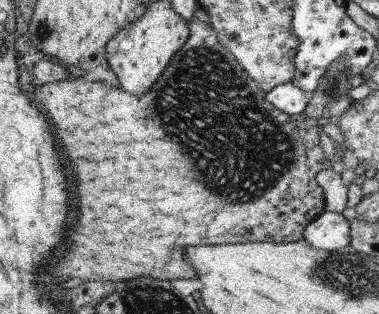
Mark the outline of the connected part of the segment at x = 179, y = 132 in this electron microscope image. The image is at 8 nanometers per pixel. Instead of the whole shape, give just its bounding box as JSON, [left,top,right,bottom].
[35,21,331,282]

